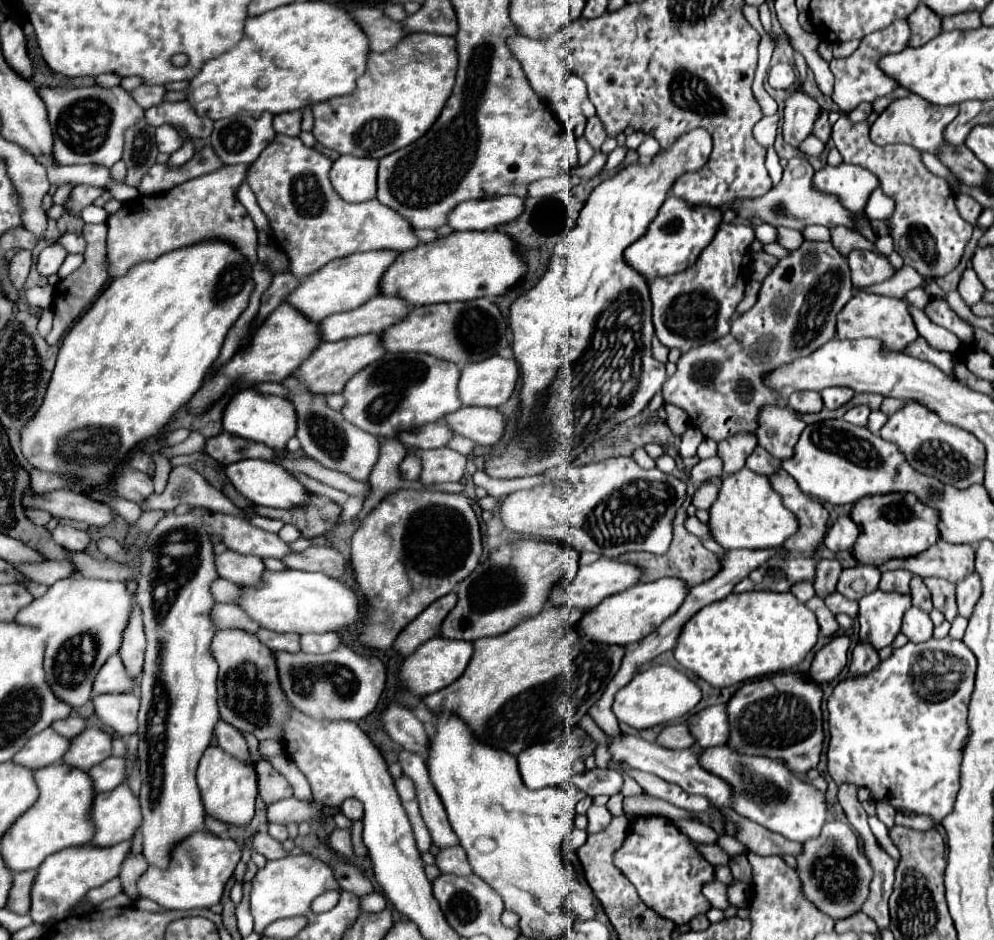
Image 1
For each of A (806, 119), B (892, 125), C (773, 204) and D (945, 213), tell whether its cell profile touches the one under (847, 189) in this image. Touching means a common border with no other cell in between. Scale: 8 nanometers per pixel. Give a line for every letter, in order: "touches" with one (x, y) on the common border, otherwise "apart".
A: apart
B: apart
C: touches (833, 195)
D: touches (865, 169)

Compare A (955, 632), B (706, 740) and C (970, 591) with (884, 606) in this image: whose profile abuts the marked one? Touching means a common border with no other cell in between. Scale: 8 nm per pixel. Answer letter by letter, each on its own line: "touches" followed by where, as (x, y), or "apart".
A: apart
B: apart
C: apart

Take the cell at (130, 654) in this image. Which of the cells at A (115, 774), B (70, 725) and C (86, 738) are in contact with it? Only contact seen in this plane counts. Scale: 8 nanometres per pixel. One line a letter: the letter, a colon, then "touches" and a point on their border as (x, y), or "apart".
A: apart
B: apart
C: apart

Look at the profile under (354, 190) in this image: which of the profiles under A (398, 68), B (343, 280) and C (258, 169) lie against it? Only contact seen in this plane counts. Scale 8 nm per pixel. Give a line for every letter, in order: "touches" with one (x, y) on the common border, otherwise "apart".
A: touches (360, 156)
B: apart
C: touches (339, 194)

